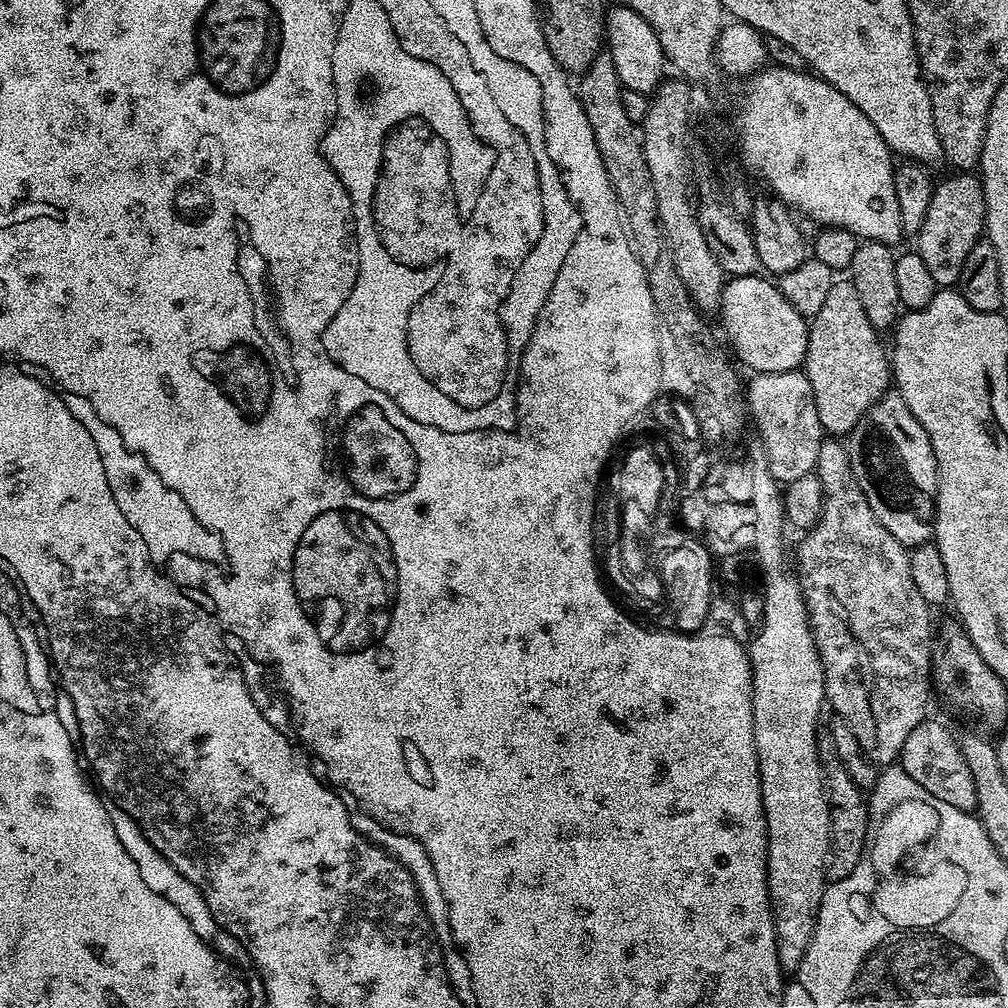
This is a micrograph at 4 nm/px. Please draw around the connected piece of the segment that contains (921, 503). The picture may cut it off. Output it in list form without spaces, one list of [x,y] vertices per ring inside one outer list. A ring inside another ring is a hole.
[[[885,392],[874,406],[870,406],[870,410],[866,410],[854,430],[848,433],[846,447],[854,478],[858,478],[858,486],[862,494],[866,494],[870,510],[874,510],[878,522],[882,522],[882,526],[886,526],[886,530],[890,530],[890,534],[894,534],[894,538],[909,550],[918,544],[929,543],[934,536],[936,518],[936,459],[926,430],[922,430],[918,418],[910,414],[910,406],[902,402],[899,392]]]

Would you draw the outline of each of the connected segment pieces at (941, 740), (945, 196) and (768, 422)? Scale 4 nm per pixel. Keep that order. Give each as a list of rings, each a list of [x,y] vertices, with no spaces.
[[[926,718],[914,730],[910,730],[906,742],[900,751],[899,767],[906,774],[916,778],[916,781],[938,802],[947,802],[949,806],[958,806],[958,810],[972,812],[976,806],[976,791],[974,778],[970,774],[970,766],[966,766],[966,758],[962,758],[959,739],[944,724],[939,724],[933,718]]]
[[[960,170],[952,175],[956,176],[948,176],[941,184],[939,181],[933,187],[930,206],[926,206],[926,218],[922,218],[920,231],[914,236],[914,240],[916,240],[915,252],[920,255],[922,262],[926,262],[926,267],[930,270],[930,275],[934,278],[937,286],[944,290],[959,285],[962,266],[966,262],[967,256],[970,255],[970,249],[985,235],[986,206],[984,205],[984,187],[980,185],[979,175],[968,170]]]
[[[799,369],[762,372],[751,378],[746,386],[746,404],[752,410],[754,424],[761,436],[759,439],[768,453],[772,477],[777,483],[787,485],[815,471],[818,451],[824,441],[810,380]]]

